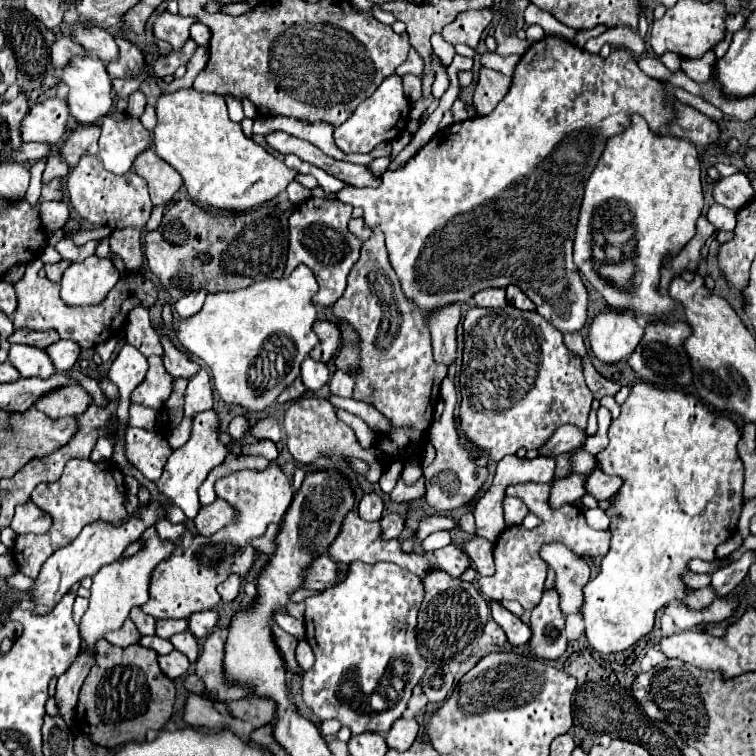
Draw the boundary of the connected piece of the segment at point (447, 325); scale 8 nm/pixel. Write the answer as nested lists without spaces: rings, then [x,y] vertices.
[[[452,304],[452,308],[440,308],[432,320],[428,320],[428,328],[432,334],[434,360],[438,364],[452,366],[456,360],[456,326],[460,322],[460,306]]]

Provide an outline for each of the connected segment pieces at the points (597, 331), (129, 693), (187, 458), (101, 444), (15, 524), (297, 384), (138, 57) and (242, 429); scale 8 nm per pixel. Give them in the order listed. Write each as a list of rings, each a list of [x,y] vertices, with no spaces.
[[[602,312],[590,324],[590,348],[604,364],[628,360],[644,336],[632,312]]]
[[[100,640],[100,644],[96,644],[96,648],[98,648],[98,660],[82,684],[80,700],[78,700],[78,708],[76,708],[76,716],[80,722],[78,726],[82,728],[82,732],[90,734],[92,740],[100,746],[116,748],[126,742],[142,742],[148,732],[162,730],[174,710],[176,686],[174,686],[174,680],[168,678],[160,670],[158,654],[152,648],[144,648],[140,644],[128,646],[128,648],[118,648],[106,640]]]
[[[200,412],[200,414],[196,414],[192,418],[192,434],[190,434],[190,440],[182,448],[178,448],[178,450],[172,452],[172,456],[168,458],[168,462],[164,466],[164,472],[162,472],[160,480],[156,482],[158,492],[170,504],[182,508],[188,518],[194,518],[198,514],[200,506],[202,506],[200,500],[198,500],[198,488],[206,480],[208,472],[214,466],[222,464],[224,458],[226,458],[226,454],[228,454],[226,446],[218,440],[216,430],[218,430],[218,416],[216,416],[216,412]]]
[[[101,437],[100,440],[96,442],[92,454],[90,454],[90,460],[98,462],[98,460],[104,460],[104,458],[110,458],[110,456],[112,456],[112,442],[106,437]]]
[[[32,500],[18,504],[10,528],[16,534],[44,534],[52,528],[52,516],[40,510]]]
[[[296,378],[296,380],[294,380],[294,384],[292,384],[292,386],[288,386],[288,388],[280,394],[278,402],[280,402],[280,404],[286,404],[286,402],[292,402],[292,400],[298,400],[298,398],[302,398],[302,396],[304,396],[304,392],[306,392],[306,388],[304,388],[302,380],[300,380],[300,378]]]
[[[116,36],[116,42],[120,44],[120,58],[114,64],[108,64],[110,78],[134,78],[140,76],[146,68],[144,54],[128,40]]]
[[[236,416],[236,418],[230,422],[228,432],[230,432],[232,440],[236,440],[236,442],[242,440],[242,438],[246,436],[246,432],[248,432],[248,420],[246,420],[244,416]]]

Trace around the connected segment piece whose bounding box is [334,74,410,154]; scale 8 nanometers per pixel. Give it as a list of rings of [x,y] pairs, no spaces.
[[[398,74],[388,76],[378,90],[366,98],[354,112],[352,116],[334,130],[334,138],[338,148],[342,148],[344,152],[360,152],[360,154],[368,154],[372,152],[372,148],[380,142],[390,142],[396,136],[400,136],[400,132],[406,130],[410,118],[410,102],[404,96],[404,86],[402,86],[402,78]]]

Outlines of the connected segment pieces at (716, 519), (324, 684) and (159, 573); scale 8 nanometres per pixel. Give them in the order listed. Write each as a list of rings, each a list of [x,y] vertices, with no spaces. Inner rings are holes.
[[[638,382],[622,404],[622,412],[612,422],[608,436],[608,448],[596,460],[606,474],[620,476],[624,484],[610,498],[610,508],[606,510],[612,532],[610,552],[602,558],[600,574],[586,584],[582,606],[588,642],[600,654],[630,648],[652,630],[660,608],[672,600],[686,598],[688,586],[682,576],[690,572],[688,562],[692,558],[716,558],[716,546],[736,532],[744,504],[744,468],[736,450],[740,430],[728,416],[714,414],[696,396]]]
[[[358,560],[350,564],[344,582],[305,600],[305,637],[316,654],[316,662],[304,672],[302,696],[320,722],[336,718],[342,726],[348,726],[352,734],[362,734],[366,730],[388,732],[404,714],[412,688],[420,682],[426,668],[426,660],[420,658],[414,636],[420,600],[420,576],[398,568],[396,564],[360,564]]]
[[[270,464],[266,470],[240,470],[230,476],[224,476],[216,482],[216,494],[228,500],[234,508],[238,508],[240,516],[236,524],[230,524],[216,532],[214,536],[194,536],[182,524],[170,524],[166,518],[156,524],[160,538],[166,540],[180,540],[180,548],[176,548],[174,556],[160,562],[152,572],[150,580],[150,600],[142,606],[142,610],[156,620],[160,618],[188,618],[200,610],[212,610],[220,602],[220,594],[216,586],[232,572],[244,576],[256,558],[256,550],[252,548],[250,540],[254,536],[264,534],[270,522],[282,522],[286,514],[294,490],[286,474],[276,466]]]

